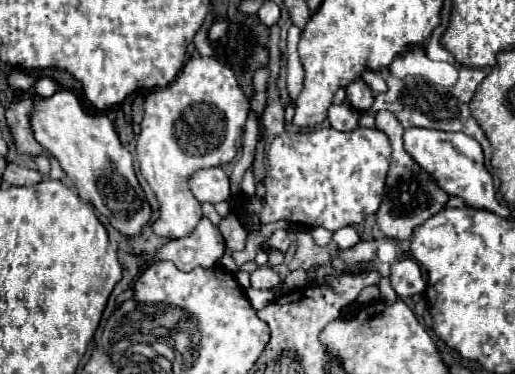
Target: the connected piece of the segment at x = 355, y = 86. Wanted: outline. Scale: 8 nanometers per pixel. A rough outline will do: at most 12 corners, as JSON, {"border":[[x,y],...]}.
{"border":[[359,77],[347,85],[347,99],[357,111],[369,111],[371,87]]}

